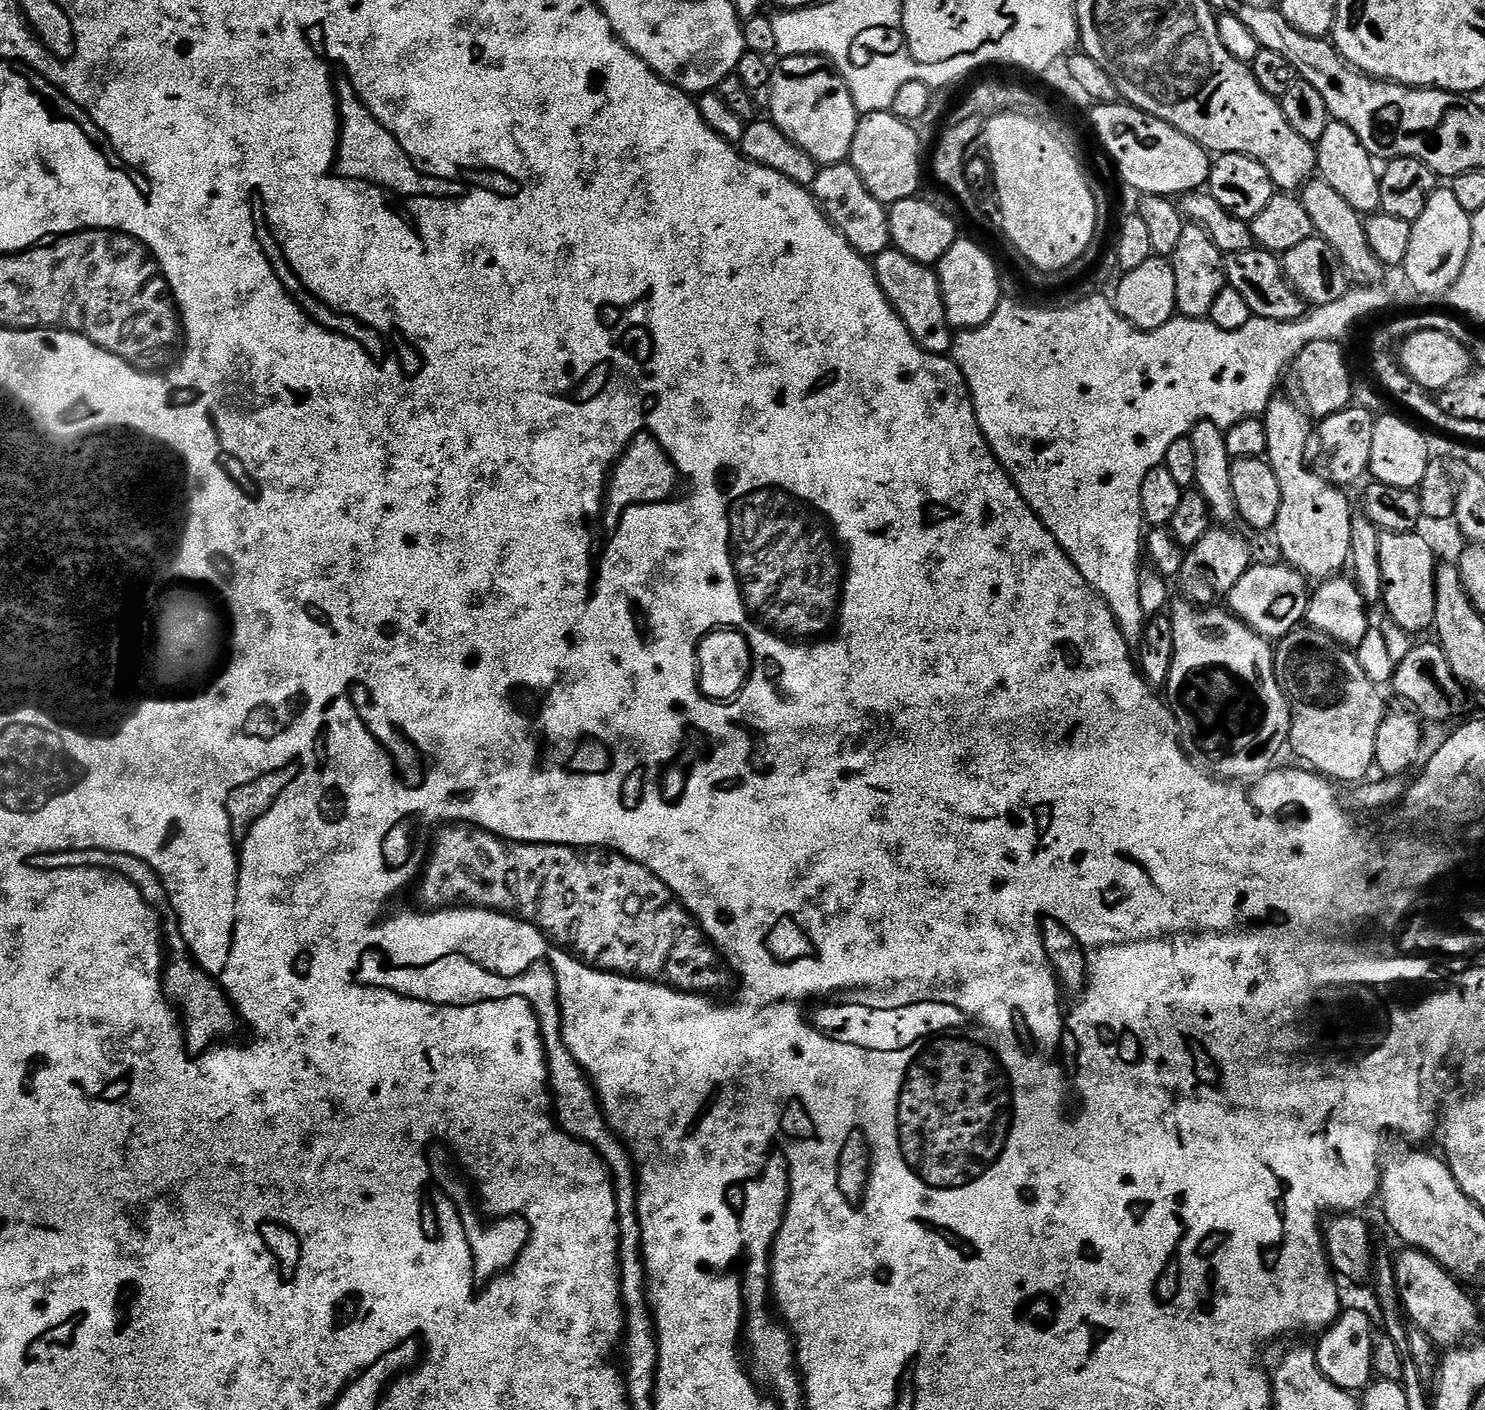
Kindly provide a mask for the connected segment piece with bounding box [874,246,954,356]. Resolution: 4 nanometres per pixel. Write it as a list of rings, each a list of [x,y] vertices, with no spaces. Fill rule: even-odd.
[[[894,246],[874,257],[874,267],[878,286],[882,286],[886,298],[899,314],[906,330],[910,330],[916,345],[935,356],[948,356],[952,351],[954,329],[946,318],[940,277],[936,275],[935,267],[914,262],[914,258],[902,254]]]

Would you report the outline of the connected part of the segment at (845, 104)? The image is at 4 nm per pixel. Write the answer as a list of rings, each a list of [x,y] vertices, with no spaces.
[[[785,56],[777,59],[772,69],[772,86],[768,93],[767,107],[772,108],[770,113],[770,119],[772,123],[776,124],[781,130],[782,134],[786,134],[790,139],[794,141],[798,146],[802,146],[802,150],[806,150],[806,154],[810,154],[810,158],[814,158],[817,164],[823,166],[825,164],[842,164],[845,163],[852,155],[852,143],[854,142],[854,134],[856,133],[856,127],[860,121],[860,116],[856,110],[856,103],[854,98],[850,94],[848,89],[848,83],[840,77],[839,72],[832,67],[827,56]]]

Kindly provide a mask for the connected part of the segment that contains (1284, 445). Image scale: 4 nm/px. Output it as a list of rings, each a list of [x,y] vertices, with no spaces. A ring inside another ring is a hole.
[[[1273,398],[1262,417],[1266,430],[1266,459],[1269,466],[1278,477],[1278,486],[1282,490],[1282,506],[1278,506],[1278,518],[1274,529],[1276,544],[1280,547],[1283,563],[1296,569],[1309,581],[1323,582],[1333,576],[1343,573],[1350,560],[1350,530],[1352,529],[1352,514],[1354,505],[1348,501],[1347,491],[1333,484],[1331,479],[1319,476],[1308,469],[1304,459],[1308,456],[1308,439],[1313,439],[1314,428],[1306,415],[1305,409],[1299,403],[1291,404],[1288,400]]]

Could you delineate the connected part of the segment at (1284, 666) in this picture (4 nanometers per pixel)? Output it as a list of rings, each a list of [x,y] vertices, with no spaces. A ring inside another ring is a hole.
[[[1299,626],[1275,641],[1272,661],[1278,686],[1282,686],[1282,694],[1286,694],[1292,705],[1288,744],[1296,751],[1296,756],[1300,759],[1297,761],[1341,785],[1344,783],[1352,786],[1363,781],[1368,776],[1367,772],[1373,771],[1376,762],[1374,742],[1378,742],[1378,726],[1382,726],[1386,707],[1384,708],[1384,696],[1380,693],[1383,691],[1367,677],[1366,671],[1359,665],[1355,651],[1345,648],[1316,628]]]

